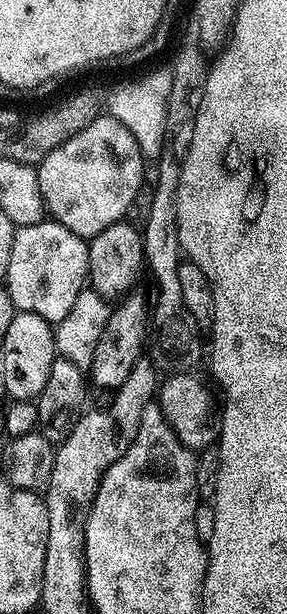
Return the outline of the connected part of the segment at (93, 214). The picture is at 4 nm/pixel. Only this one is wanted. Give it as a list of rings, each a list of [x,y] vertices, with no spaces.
[[[101,115],[85,131],[73,135],[61,147],[49,151],[45,159],[37,166],[39,190],[43,196],[46,212],[57,222],[65,226],[73,235],[90,239],[101,235],[105,227],[113,227],[113,223],[124,220],[143,185],[143,152],[137,147],[137,139],[129,135],[129,131],[117,118]]]

